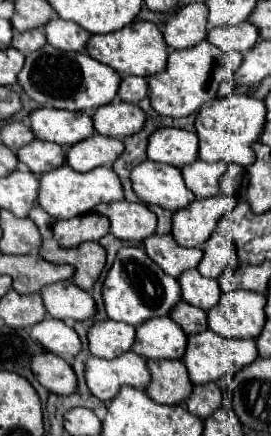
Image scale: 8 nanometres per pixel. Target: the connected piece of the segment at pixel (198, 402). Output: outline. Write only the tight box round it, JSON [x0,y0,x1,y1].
[186,383,224,419]

